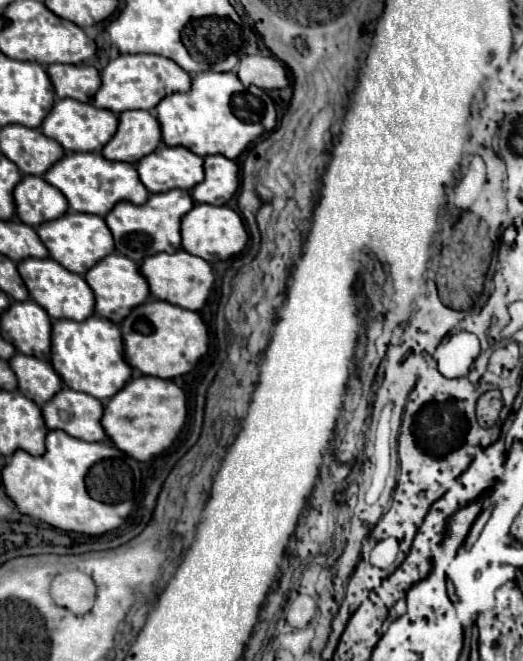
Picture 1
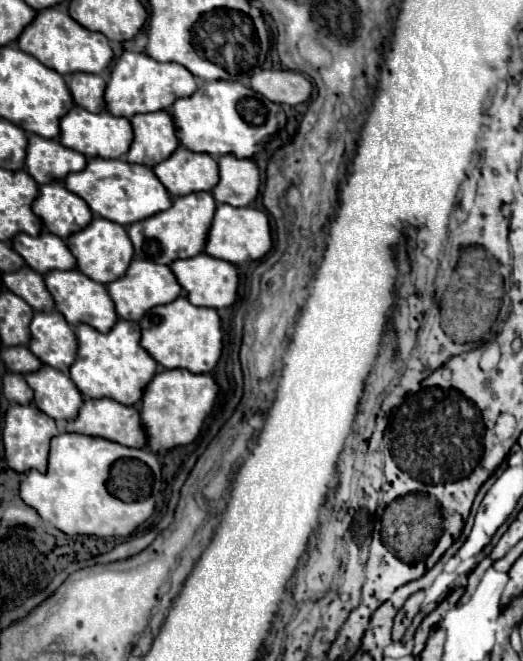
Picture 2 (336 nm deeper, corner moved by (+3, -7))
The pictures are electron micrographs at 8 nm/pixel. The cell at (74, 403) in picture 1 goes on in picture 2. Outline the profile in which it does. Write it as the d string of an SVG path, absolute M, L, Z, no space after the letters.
M111 398L85 400L79 416L67 422L67 432L83 432L107 438L129 448L145 448L147 434L135 406L123 406Z

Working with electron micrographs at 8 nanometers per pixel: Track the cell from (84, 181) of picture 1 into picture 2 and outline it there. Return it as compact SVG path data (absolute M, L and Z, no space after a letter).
M91 158L83 172L75 172L65 178L65 186L73 194L83 198L93 214L113 220L121 226L141 222L161 210L167 210L173 204L171 194L165 190L165 186L151 168L141 164L129 164L125 160Z

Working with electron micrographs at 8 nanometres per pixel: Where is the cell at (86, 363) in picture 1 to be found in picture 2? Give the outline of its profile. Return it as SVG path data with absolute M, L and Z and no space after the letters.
M119 320L107 334L81 324L77 328L77 360L71 366L71 380L85 398L111 398L119 404L139 404L145 386L157 372L157 362L141 346L141 330L137 322Z

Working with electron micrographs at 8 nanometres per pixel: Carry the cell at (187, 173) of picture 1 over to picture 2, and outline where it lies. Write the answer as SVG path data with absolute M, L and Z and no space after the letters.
M179 146L153 172L173 196L211 190L219 182L217 160L211 154L197 154L185 146Z

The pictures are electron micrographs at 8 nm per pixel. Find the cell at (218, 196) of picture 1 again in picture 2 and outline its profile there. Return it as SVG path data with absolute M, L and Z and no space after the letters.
M233 154L219 158L219 184L213 188L213 196L217 202L225 202L231 206L249 206L259 194L259 184L261 184L261 176L259 176L259 168L253 160L249 160L249 158L241 160Z

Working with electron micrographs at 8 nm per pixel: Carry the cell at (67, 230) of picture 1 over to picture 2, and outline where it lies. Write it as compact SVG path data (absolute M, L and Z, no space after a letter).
M93 218L87 228L71 234L67 246L77 258L77 270L81 270L85 276L101 284L109 284L121 278L133 260L133 244L129 242L127 230L121 224L105 218Z

